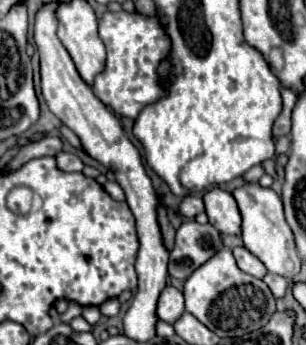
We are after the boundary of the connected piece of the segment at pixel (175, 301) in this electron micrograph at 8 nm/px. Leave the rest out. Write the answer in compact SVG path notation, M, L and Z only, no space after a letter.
M168 285L158 301L158 319L174 325L176 319L184 313L184 295L176 287Z

